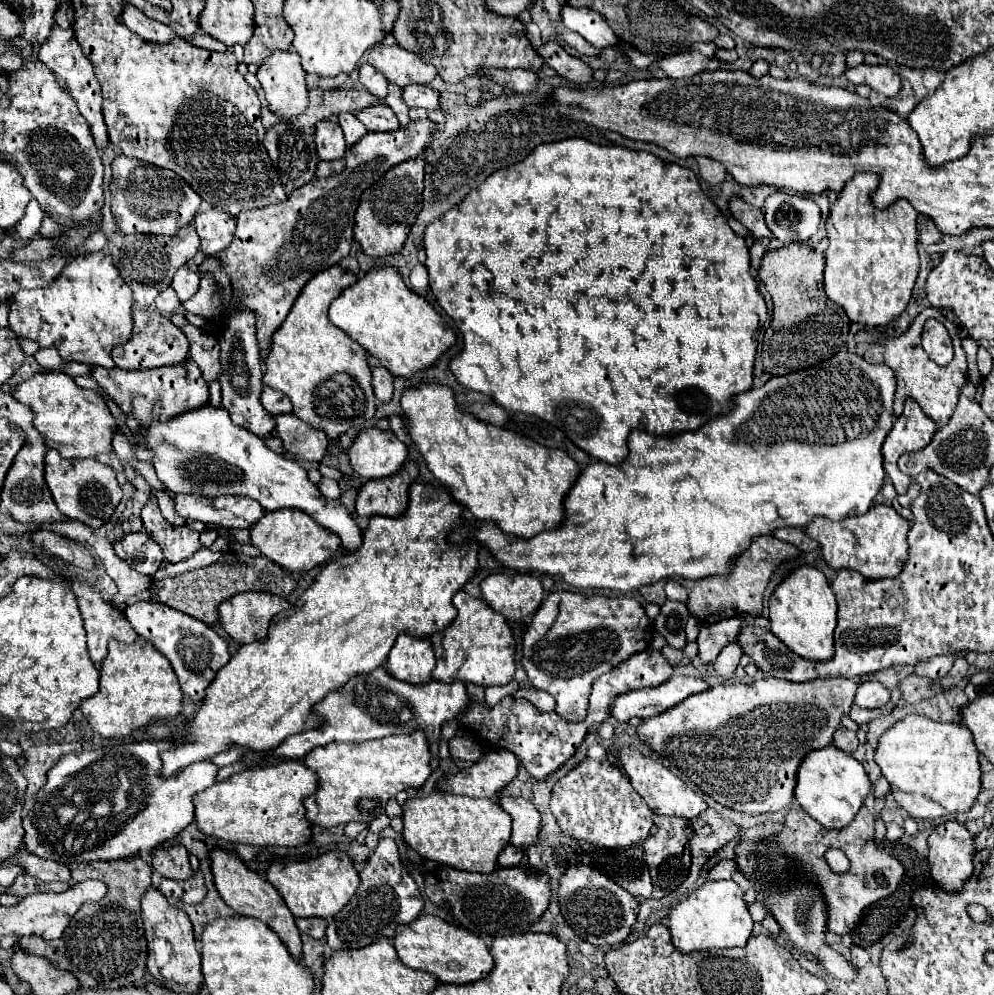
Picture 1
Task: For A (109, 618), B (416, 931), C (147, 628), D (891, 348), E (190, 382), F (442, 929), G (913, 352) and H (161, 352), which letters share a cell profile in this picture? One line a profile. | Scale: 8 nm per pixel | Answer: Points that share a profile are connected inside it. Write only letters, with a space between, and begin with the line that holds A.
A
B F
C
D G
E
H

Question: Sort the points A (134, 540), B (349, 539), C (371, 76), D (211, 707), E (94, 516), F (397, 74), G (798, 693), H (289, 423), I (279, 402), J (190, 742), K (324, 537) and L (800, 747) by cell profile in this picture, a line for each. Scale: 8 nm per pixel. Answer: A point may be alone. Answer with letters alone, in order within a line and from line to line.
A
B
C
D J
E
F
G L
H
I
K

